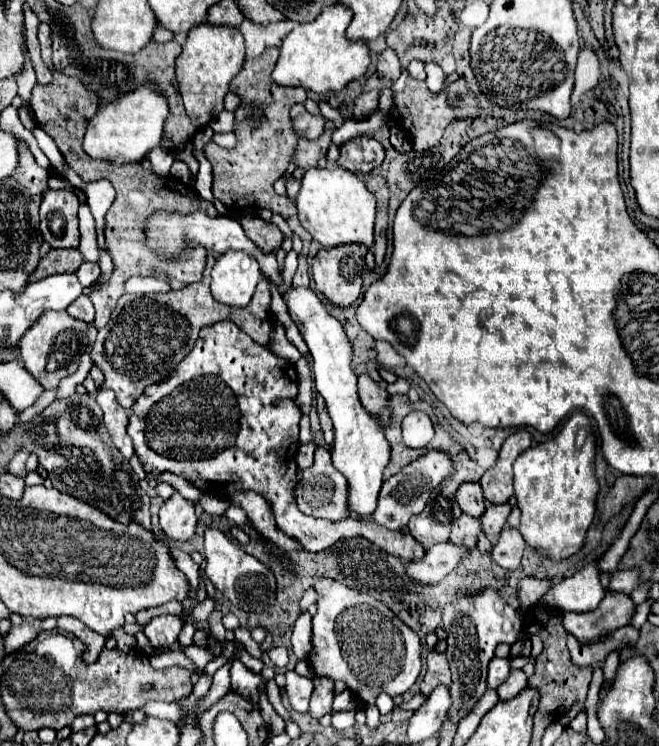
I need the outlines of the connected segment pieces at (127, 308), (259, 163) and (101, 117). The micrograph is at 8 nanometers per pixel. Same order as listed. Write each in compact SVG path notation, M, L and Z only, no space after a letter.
M208 256L208 264L204 272L206 280L198 284L190 284L180 292L168 292L156 296L124 294L118 302L118 308L112 312L110 322L102 330L98 330L90 358L106 376L104 388L114 390L116 400L124 408L132 408L132 404L144 392L146 386L164 382L174 372L178 362L182 362L182 358L190 354L198 338L198 332L208 324L230 320L240 330L244 330L254 342L264 346L270 342L270 330L274 324L270 312L270 284L266 280L260 280L254 298L246 308L220 304L210 294L212 264L214 264L214 256Z
M266 48L260 56L246 60L244 68L238 72L238 76L230 82L230 92L238 94L240 106L234 112L234 134L236 134L236 146L234 148L220 148L218 144L210 142L204 146L204 156L212 164L214 174L214 198L224 202L230 210L234 208L268 208L274 214L280 214L288 226L294 230L296 236L300 236L304 250L300 254L300 266L294 274L294 286L310 286L308 276L308 248L310 248L310 234L302 224L298 222L298 210L296 204L288 196L278 196L274 192L274 182L284 174L284 170L290 164L290 156L296 148L298 136L292 130L290 124L290 106L296 102L306 100L306 90L296 86L278 86L270 74L274 70L274 62L278 60L278 48Z
M144 82L138 90L122 94L114 102L104 102L94 118L88 122L84 136L84 152L90 158L108 160L112 164L142 162L150 150L162 140L162 126L168 116L166 96L158 90L156 82Z

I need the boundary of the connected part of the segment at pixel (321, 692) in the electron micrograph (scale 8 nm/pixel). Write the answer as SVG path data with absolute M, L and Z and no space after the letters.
M314 678L314 692L310 700L310 716L320 720L324 714L332 712L332 698L334 698L334 682L330 678Z

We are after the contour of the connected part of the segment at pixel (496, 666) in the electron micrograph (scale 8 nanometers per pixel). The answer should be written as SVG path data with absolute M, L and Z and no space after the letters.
M492 658L488 666L488 688L498 688L510 674L510 658Z

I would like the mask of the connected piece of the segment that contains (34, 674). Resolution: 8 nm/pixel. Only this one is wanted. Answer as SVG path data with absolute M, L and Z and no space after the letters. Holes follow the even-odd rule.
M50 630L40 632L34 642L8 654L2 662L2 700L10 720L22 730L70 726L80 714L94 714L98 710L124 714L142 708L148 700L178 702L192 694L192 674L186 668L172 666L154 670L144 650L122 652L118 648L104 648L94 664L82 662L82 642L68 632ZM144 684L154 684L152 692L142 692Z

